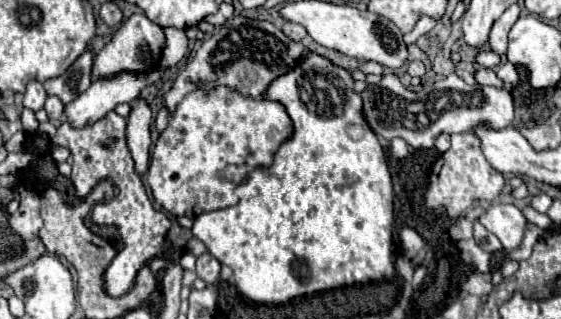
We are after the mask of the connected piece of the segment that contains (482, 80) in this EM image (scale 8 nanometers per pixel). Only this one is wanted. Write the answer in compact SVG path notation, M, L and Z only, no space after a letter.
M477 68L475 70L475 80L477 80L477 84L489 84L489 86L495 86L495 88L503 86L503 82L497 78L497 74L489 68Z

